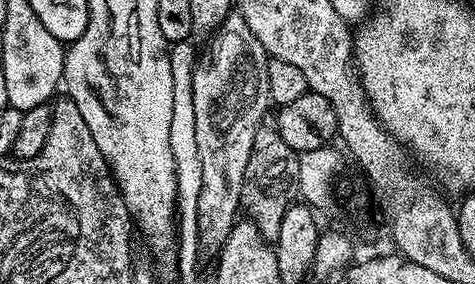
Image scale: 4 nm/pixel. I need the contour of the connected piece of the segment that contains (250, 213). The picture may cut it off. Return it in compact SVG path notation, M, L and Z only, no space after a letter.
M263 123L262 127L256 130L256 138L252 142L252 154L248 154L248 170L244 170L244 186L242 187L242 206L241 211L254 223L260 230L260 234L266 240L271 242L277 241L280 234L280 222L284 222L284 214L290 209L290 205L295 203L298 193L298 180L300 179L300 162L298 161L299 153L292 150L292 146L288 146L288 142L284 142L284 138L280 138L277 127L273 123Z

